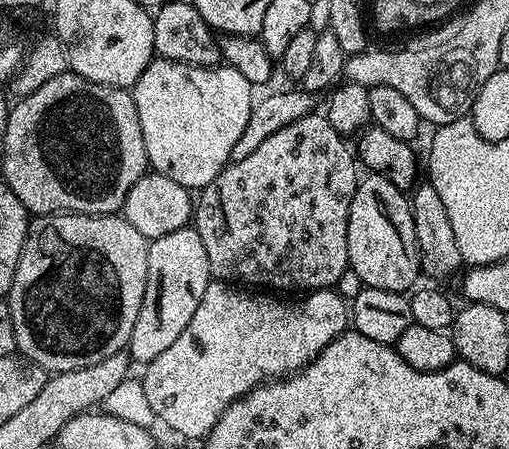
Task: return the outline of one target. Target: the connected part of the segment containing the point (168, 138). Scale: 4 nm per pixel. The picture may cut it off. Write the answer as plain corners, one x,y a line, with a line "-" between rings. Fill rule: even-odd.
155,57
141,71
141,79
133,87
137,119
141,119
141,135
145,139
148,166
154,172
173,179
173,183
181,183
181,187
192,191
204,189
219,172
231,161
233,143
237,143
241,131
245,131
245,123
249,123
249,115
253,104
253,87
241,71
230,69
226,63
220,63
213,69
186,65
170,61
164,57

